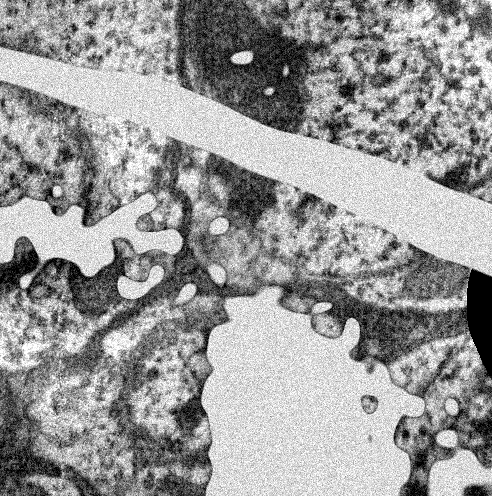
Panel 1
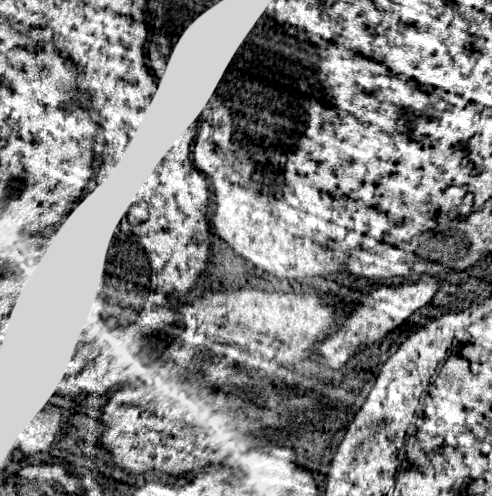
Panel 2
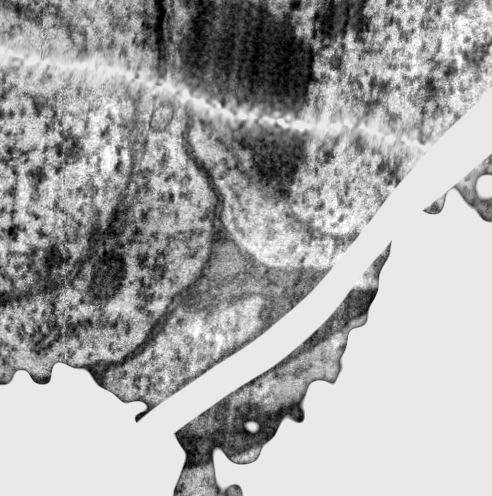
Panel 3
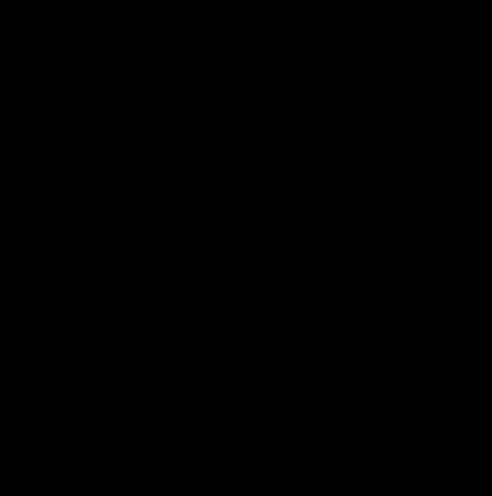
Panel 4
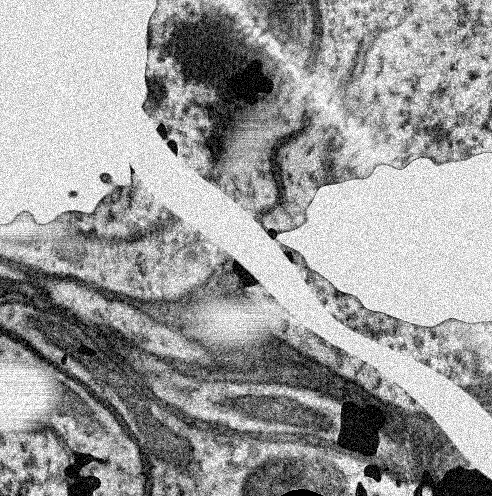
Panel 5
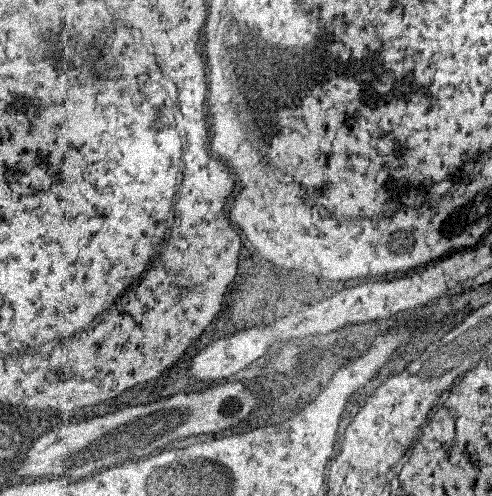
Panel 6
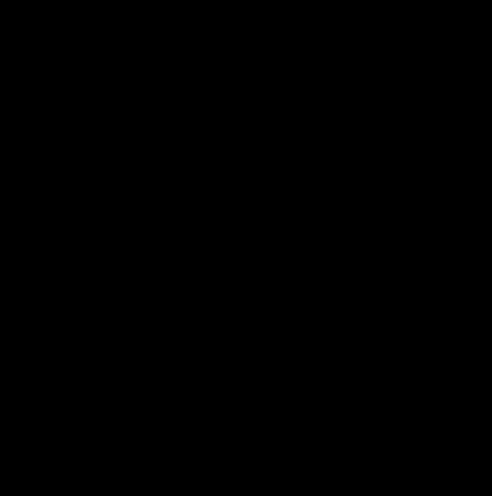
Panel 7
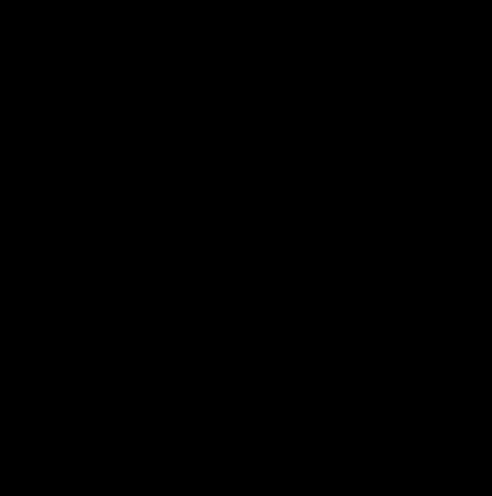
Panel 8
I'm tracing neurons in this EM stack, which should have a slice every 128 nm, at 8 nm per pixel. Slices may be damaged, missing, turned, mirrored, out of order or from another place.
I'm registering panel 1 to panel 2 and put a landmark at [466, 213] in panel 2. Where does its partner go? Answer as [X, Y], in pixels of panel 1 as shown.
[469, 179]

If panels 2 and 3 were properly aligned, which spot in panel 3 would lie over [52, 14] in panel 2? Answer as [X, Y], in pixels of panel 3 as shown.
[57, 18]

